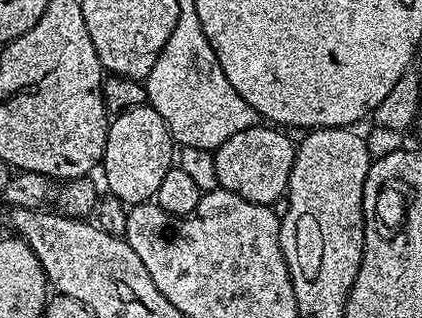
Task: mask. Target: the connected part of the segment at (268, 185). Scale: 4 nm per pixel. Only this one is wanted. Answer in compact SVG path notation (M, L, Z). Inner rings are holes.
M257 124L246 128L246 132L230 136L230 140L226 140L226 144L214 152L219 189L229 190L234 192L234 196L242 196L242 200L263 206L272 206L279 198L281 201L288 193L288 181L294 168L297 148L297 143L291 142L284 134L287 133L275 125Z

